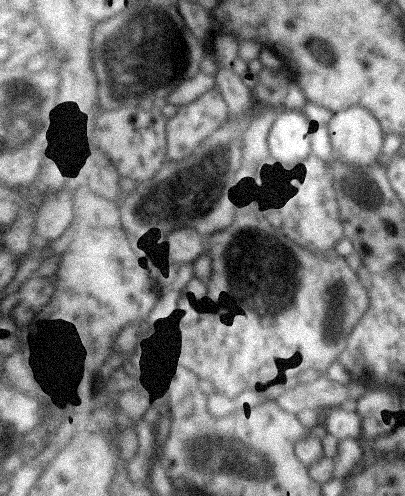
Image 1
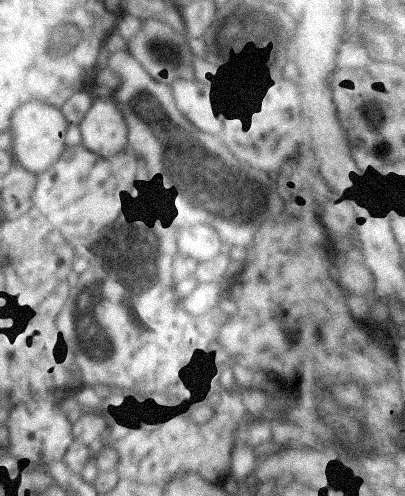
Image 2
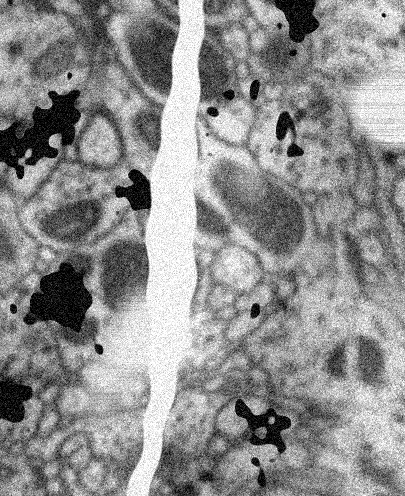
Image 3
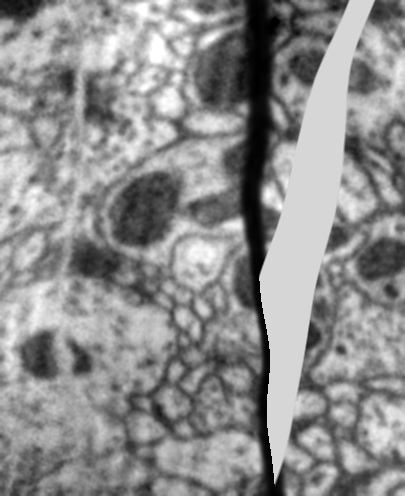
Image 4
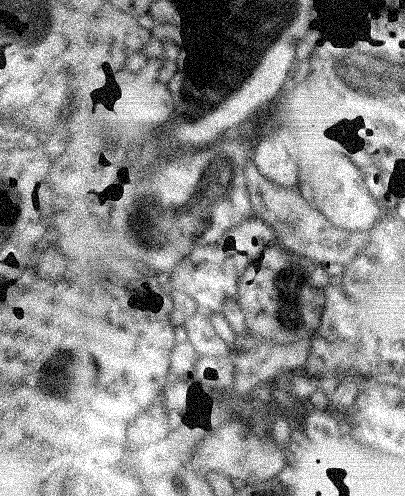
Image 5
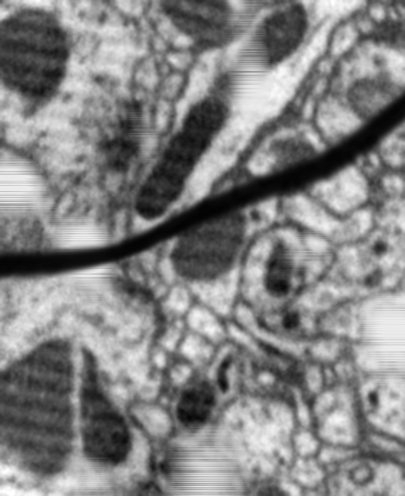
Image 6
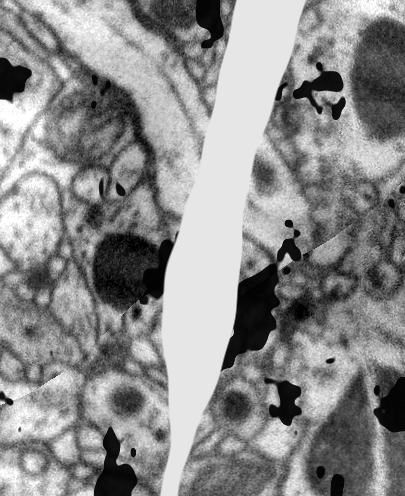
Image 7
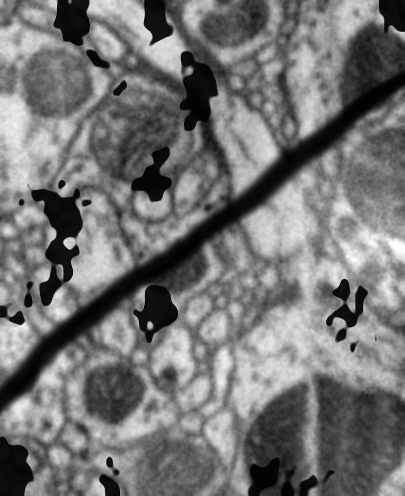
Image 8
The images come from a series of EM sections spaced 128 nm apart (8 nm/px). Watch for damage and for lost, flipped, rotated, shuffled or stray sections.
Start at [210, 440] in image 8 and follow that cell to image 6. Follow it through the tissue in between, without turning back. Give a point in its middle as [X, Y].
[155, 421]

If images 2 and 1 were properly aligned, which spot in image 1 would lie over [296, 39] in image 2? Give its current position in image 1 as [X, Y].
[93, 53]

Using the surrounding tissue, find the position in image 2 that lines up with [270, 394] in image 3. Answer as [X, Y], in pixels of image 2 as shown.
[239, 377]

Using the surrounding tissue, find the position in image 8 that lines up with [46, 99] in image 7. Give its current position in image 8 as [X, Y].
[96, 106]

